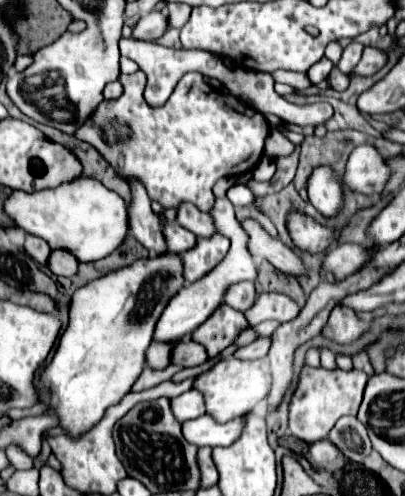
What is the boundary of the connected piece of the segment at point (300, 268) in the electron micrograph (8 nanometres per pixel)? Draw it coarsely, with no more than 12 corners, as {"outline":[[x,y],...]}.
{"outline":[[242,222],[250,252],[276,270],[304,276],[306,264],[292,248],[270,238],[258,222]]}

